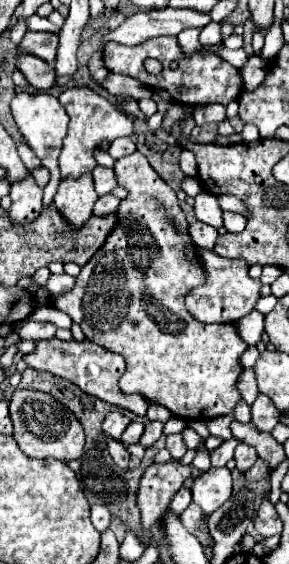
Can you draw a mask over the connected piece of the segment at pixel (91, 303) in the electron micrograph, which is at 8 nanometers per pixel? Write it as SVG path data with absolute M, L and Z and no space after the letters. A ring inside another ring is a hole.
M138 150L126 158L120 158L116 164L114 164L114 172L116 172L116 178L118 178L118 186L122 186L128 196L120 202L120 208L116 210L116 226L112 228L112 232L108 234L106 242L102 244L102 248L88 260L88 264L82 266L78 278L76 278L76 286L72 292L66 292L58 298L50 298L50 304L54 304L58 310L66 312L76 324L82 326L82 332L84 336L90 340L90 342L96 342L98 346L106 348L106 350L112 350L112 352L118 352L124 356L126 360L126 372L124 376L120 378L120 390L122 392L128 392L128 394L140 394L144 396L148 402L152 404L162 404L166 406L174 416L182 418L182 420L188 420L188 422L196 422L196 420L212 420L216 416L224 416L224 414L232 414L238 406L238 402L242 402L242 394L238 392L236 384L238 384L238 378L240 374L244 372L244 366L240 364L240 356L244 354L244 350L248 348L248 344L242 340L242 336L238 334L236 330L236 324L200 324L198 320L194 320L186 308L184 308L184 298L186 294L204 284L204 280L208 278L208 274L204 272L204 266L200 264L200 256L198 256L198 246L192 242L190 238L190 232L188 232L188 222L186 222L186 216L180 208L180 202L176 198L176 192L160 178L156 176L154 168L148 164L146 156L140 154Z

